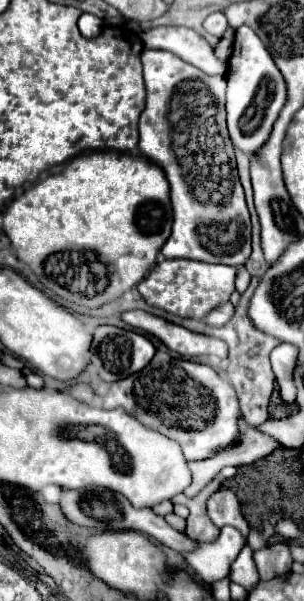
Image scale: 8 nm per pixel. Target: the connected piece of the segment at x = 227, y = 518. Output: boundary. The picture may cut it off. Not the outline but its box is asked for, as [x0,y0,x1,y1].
[207,488,249,536]

